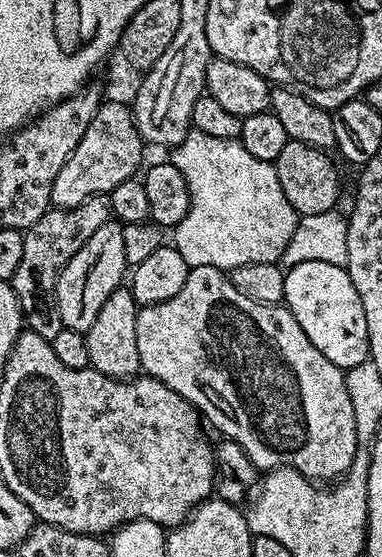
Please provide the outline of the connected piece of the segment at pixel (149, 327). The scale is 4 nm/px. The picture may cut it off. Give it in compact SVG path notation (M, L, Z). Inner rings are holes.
M191 266L187 279L176 296L159 303L143 305L139 309L136 316L136 348L140 352L141 373L160 380L165 386L172 388L172 392L184 396L184 400L191 402L209 425L211 422L219 430L223 439L235 441L243 449L258 472L269 472L277 466L290 466L311 480L337 480L350 471L350 465L360 452L356 412L352 408L352 396L348 396L348 384L342 369L332 364L332 360L328 360L328 356L324 356L324 352L320 352L320 348L316 348L316 344L312 344L312 340L304 336L304 328L296 324L296 316L292 316L285 305L265 306L256 300L248 300L248 296L243 296L236 289L236 284L232 284L230 277L214 266Z

